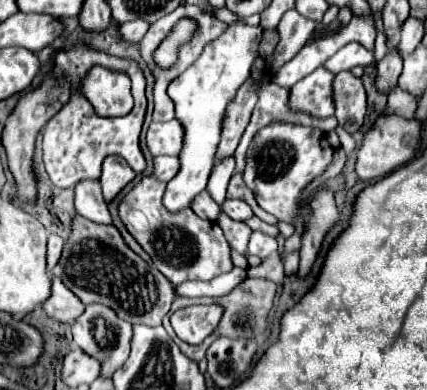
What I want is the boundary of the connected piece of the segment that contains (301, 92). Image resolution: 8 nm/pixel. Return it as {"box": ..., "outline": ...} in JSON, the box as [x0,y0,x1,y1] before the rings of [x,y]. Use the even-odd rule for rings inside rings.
{"box":[290,67,334,117],"outline":[[[318,67],[304,79],[300,79],[290,89],[290,105],[296,111],[308,111],[316,117],[334,115],[334,99],[332,99],[332,81],[334,75],[324,67]]]}

